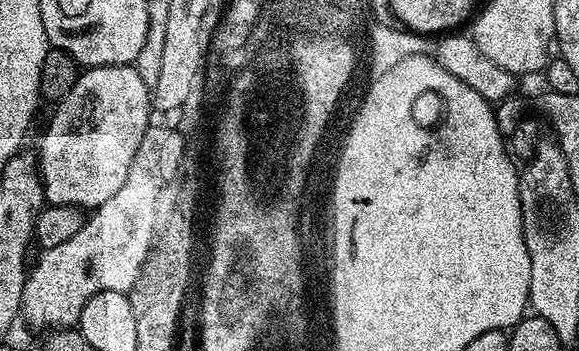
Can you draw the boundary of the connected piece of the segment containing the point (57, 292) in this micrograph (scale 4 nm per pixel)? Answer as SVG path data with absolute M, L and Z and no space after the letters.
M143 137L141 143L137 147L137 155L133 155L133 163L129 167L129 175L125 175L125 183L123 189L117 191L117 195L113 195L113 199L106 201L104 205L100 205L98 209L94 210L84 220L81 231L77 231L77 235L73 235L73 239L65 239L65 243L60 243L59 246L52 249L44 249L38 255L39 262L30 266L27 282L23 288L23 294L21 295L21 317L22 320L27 320L29 324L35 329L43 329L42 331L50 331L52 329L69 329L78 326L79 316L81 311L85 307L85 303L89 303L89 299L93 299L93 295L97 295L101 291L117 291L118 293L125 293L127 285L131 284L131 281L135 278L135 273L138 273L138 269L142 265L146 264L148 257L150 256L153 246L157 241L157 233L155 237L155 216L161 213L161 206L155 201L156 190L156 176L148 177L147 173L143 173L143 165L155 165L155 141L151 141L151 137Z

